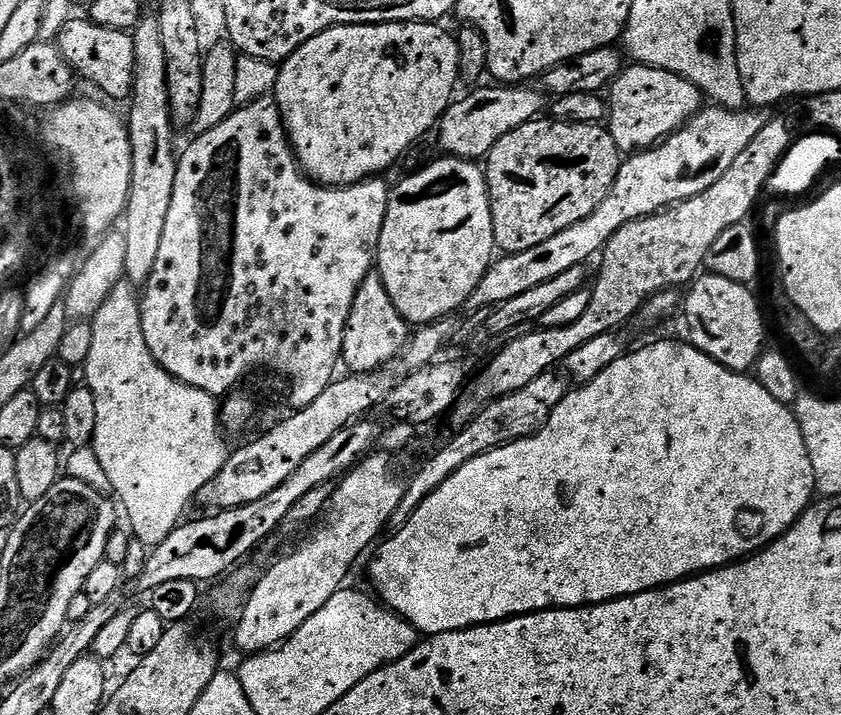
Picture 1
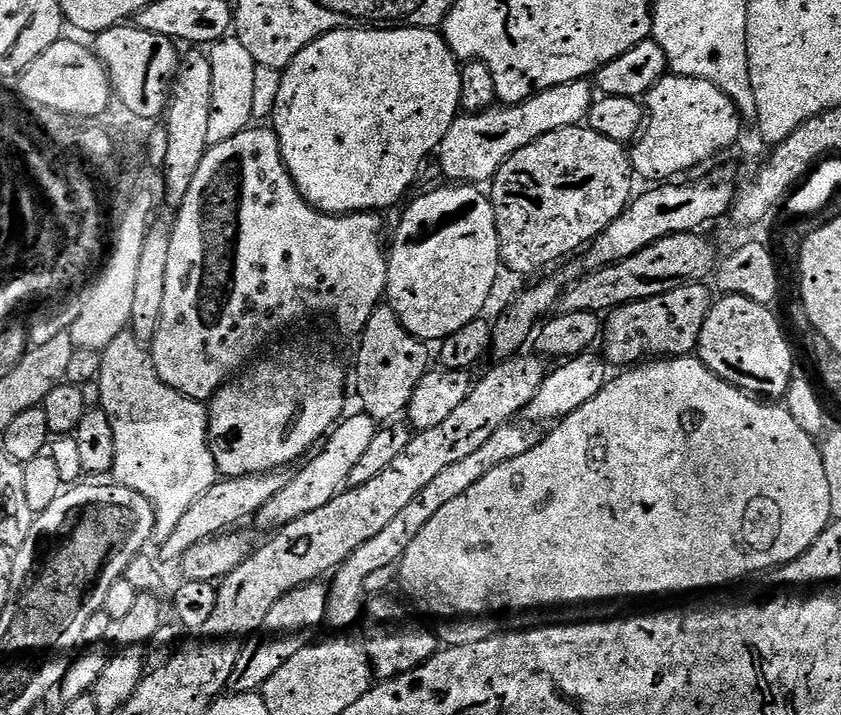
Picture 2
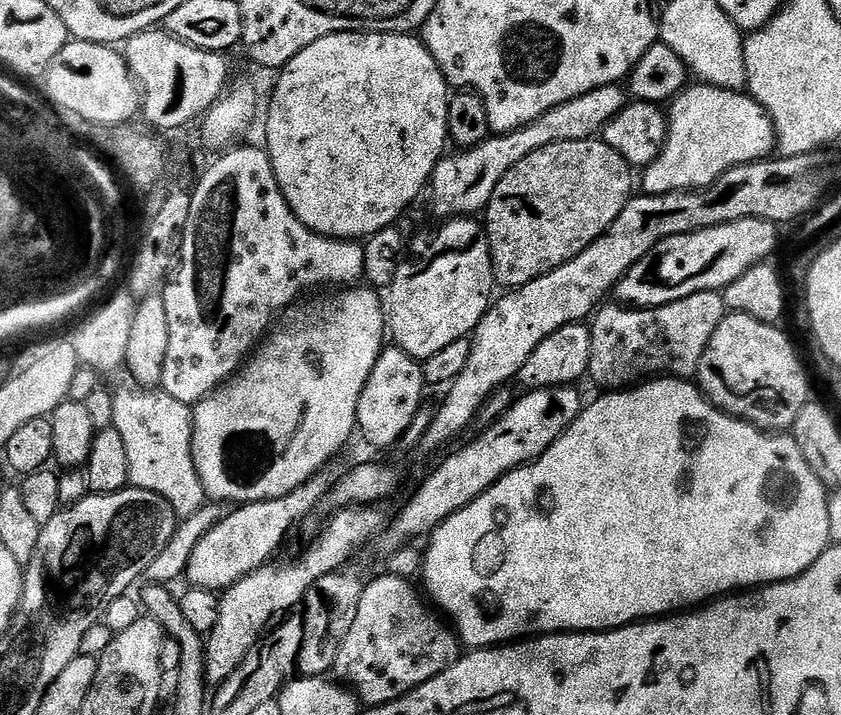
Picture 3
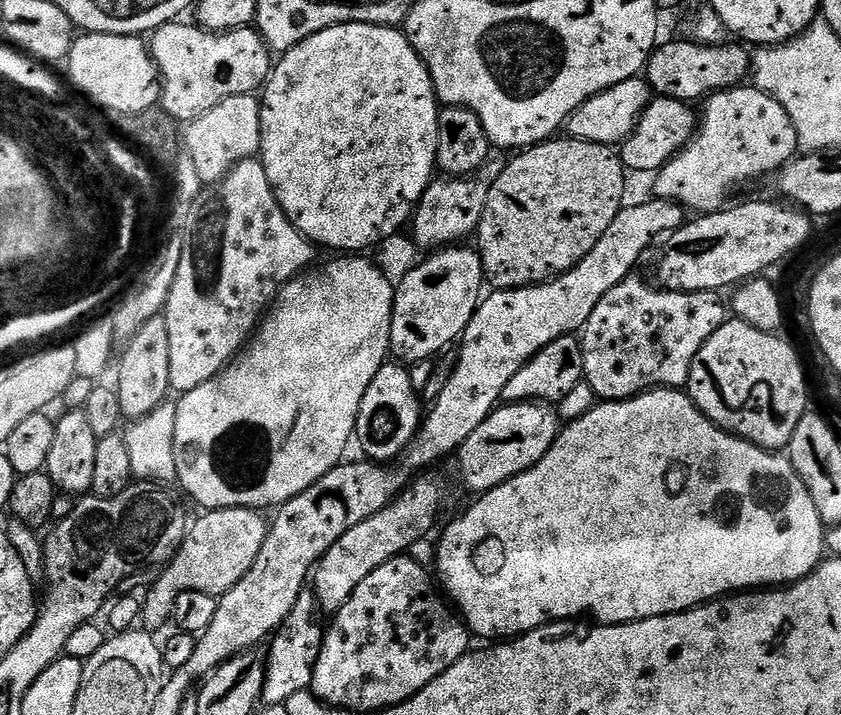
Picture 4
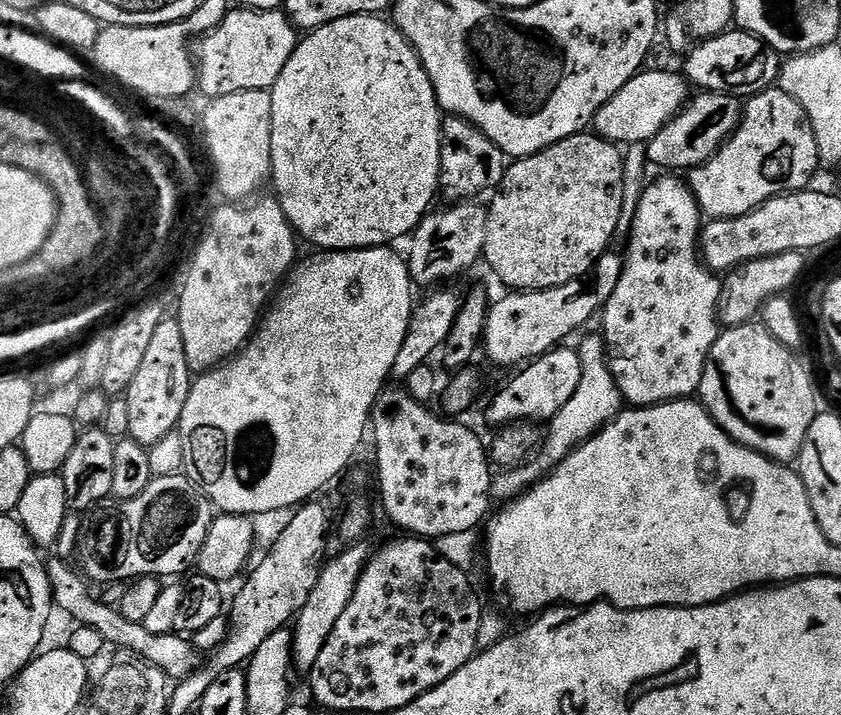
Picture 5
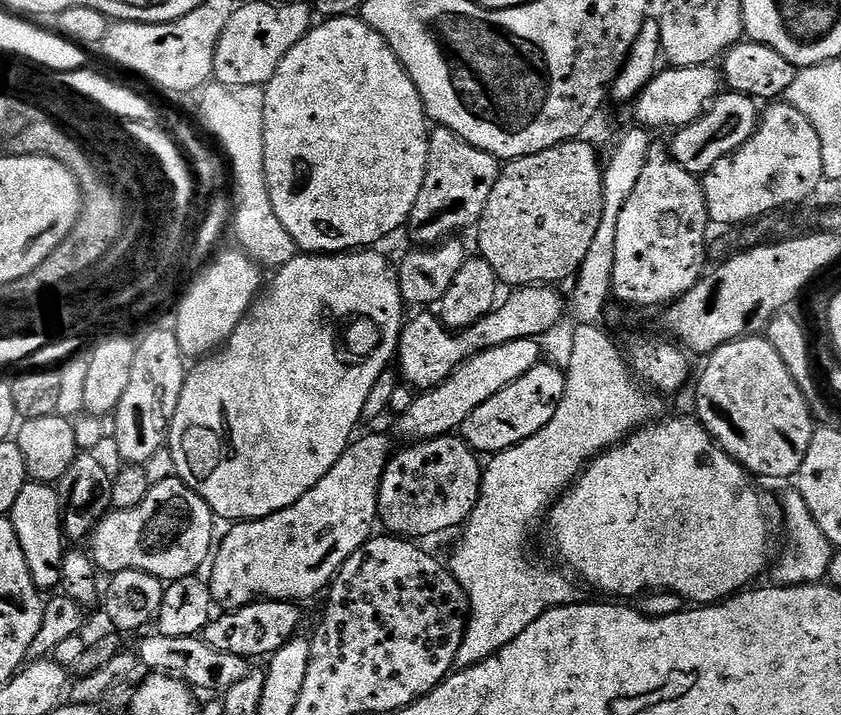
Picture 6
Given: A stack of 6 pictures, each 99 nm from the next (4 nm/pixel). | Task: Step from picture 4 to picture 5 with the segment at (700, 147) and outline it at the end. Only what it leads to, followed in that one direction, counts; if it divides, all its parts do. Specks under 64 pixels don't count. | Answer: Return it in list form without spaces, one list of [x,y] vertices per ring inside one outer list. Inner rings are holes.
[[[763,90],[747,97],[736,131],[724,141],[706,163],[691,169],[690,195],[695,198],[696,205],[705,217],[713,221],[736,219],[762,207],[776,196],[805,191],[813,183],[812,175],[815,174],[816,167],[821,167],[821,164],[820,151],[816,148],[816,137],[813,136],[802,115],[800,104],[785,92]]]

